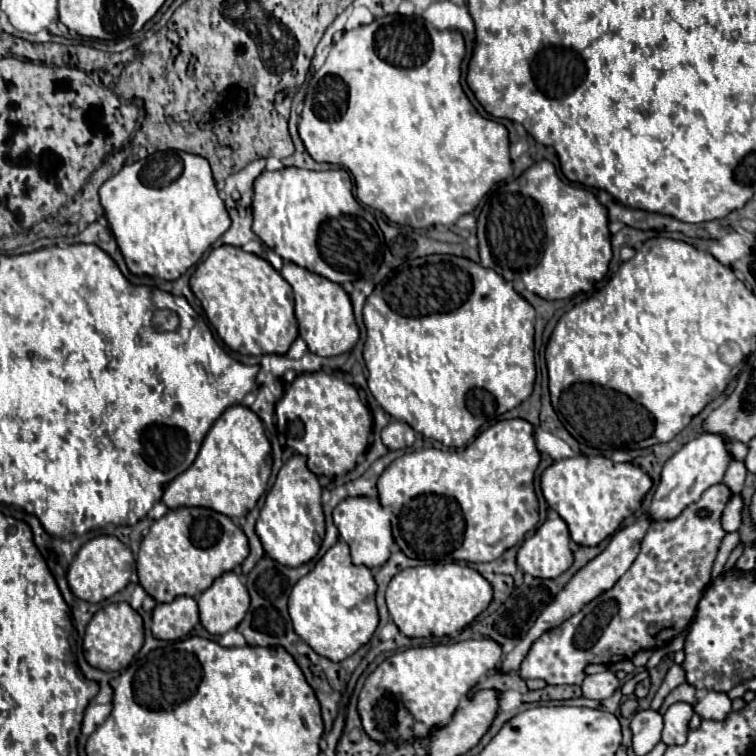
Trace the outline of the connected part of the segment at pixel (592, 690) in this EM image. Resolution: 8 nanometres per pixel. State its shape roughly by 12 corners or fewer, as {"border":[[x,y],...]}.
{"border":[[613,671],[587,675],[587,699],[607,699],[619,687]]}

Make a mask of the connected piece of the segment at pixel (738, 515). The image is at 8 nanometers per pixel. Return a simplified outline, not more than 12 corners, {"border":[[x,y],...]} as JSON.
{"border":[[733,495],[721,513],[727,533],[739,529],[743,521],[741,495]]}

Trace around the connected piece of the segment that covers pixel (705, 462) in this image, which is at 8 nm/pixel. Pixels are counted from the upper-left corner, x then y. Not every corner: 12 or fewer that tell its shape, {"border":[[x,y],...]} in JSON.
{"border":[[701,433],[665,465],[647,515],[677,517],[733,461],[729,441]]}

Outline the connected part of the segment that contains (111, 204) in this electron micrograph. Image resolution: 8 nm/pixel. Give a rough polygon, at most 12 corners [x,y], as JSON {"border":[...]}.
{"border":[[153,153],[101,185],[129,271],[179,279],[231,225],[209,161]]}

